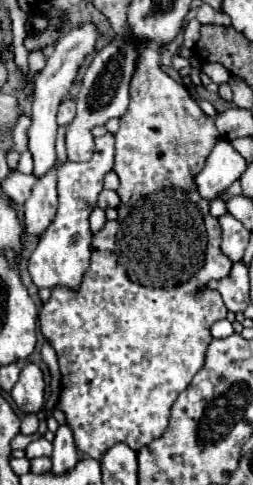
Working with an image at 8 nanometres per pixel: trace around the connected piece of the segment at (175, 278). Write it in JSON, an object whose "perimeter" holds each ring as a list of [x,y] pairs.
{"perimeter":[[[139,46],[137,72],[131,80],[129,110],[121,116],[121,126],[115,134],[115,172],[121,178],[121,186],[117,190],[117,194],[121,196],[121,208],[117,208],[119,218],[113,222],[107,222],[105,228],[93,236],[91,266],[89,266],[89,272],[85,272],[81,292],[77,292],[77,296],[73,296],[73,292],[65,292],[65,288],[53,288],[51,300],[47,304],[43,304],[43,308],[39,312],[39,328],[45,336],[45,340],[49,340],[49,344],[55,348],[57,360],[59,360],[59,370],[61,370],[61,396],[59,396],[57,406],[65,414],[67,424],[73,430],[75,446],[79,448],[79,452],[83,452],[95,460],[99,460],[103,456],[103,452],[117,442],[127,444],[131,450],[141,450],[143,446],[147,446],[149,442],[153,442],[155,438],[159,438],[165,432],[165,428],[169,426],[169,410],[171,410],[173,402],[191,384],[193,376],[203,368],[205,352],[211,342],[211,332],[209,332],[211,324],[227,316],[227,308],[217,290],[199,292],[199,294],[195,292],[197,286],[207,284],[209,280],[221,280],[231,270],[229,260],[225,260],[225,256],[221,256],[219,222],[217,222],[217,218],[213,218],[209,214],[209,202],[199,196],[197,186],[193,184],[193,176],[197,176],[197,172],[201,172],[201,168],[205,166],[207,154],[219,142],[219,132],[217,132],[215,120],[201,112],[199,104],[189,96],[189,92],[185,90],[183,84],[175,82],[171,76],[167,76],[161,70],[157,58],[159,58],[159,52],[155,52],[153,46]]]}

